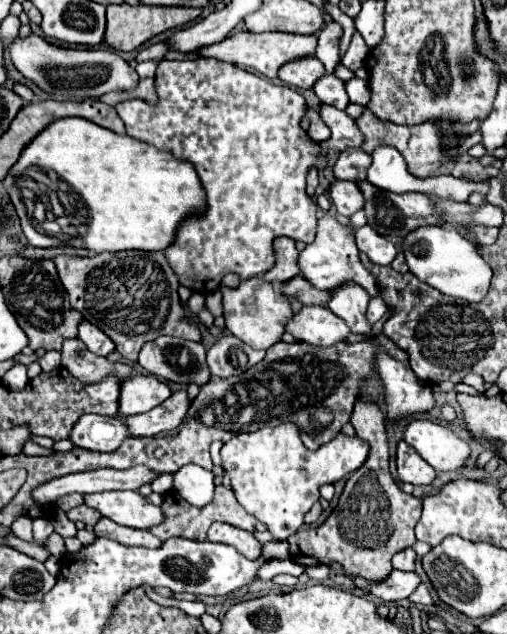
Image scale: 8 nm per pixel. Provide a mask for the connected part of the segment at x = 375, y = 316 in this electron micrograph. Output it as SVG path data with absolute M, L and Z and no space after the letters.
M372 298L370 304L368 304L368 312L366 312L370 324L374 326L376 322L380 322L382 316L386 314L386 310L388 310L388 306L386 306L386 302L382 298Z

